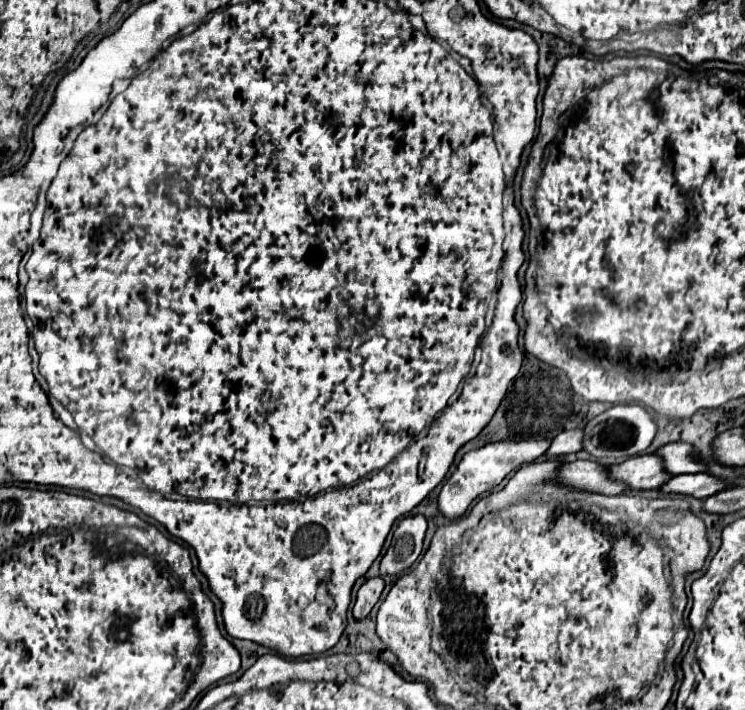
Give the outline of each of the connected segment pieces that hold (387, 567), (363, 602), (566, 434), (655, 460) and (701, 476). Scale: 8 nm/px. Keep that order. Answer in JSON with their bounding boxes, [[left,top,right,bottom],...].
[[380,515,426,575],[354,577,384,619],[546,429,584,457],[610,455,672,489],[664,473,728,499]]

